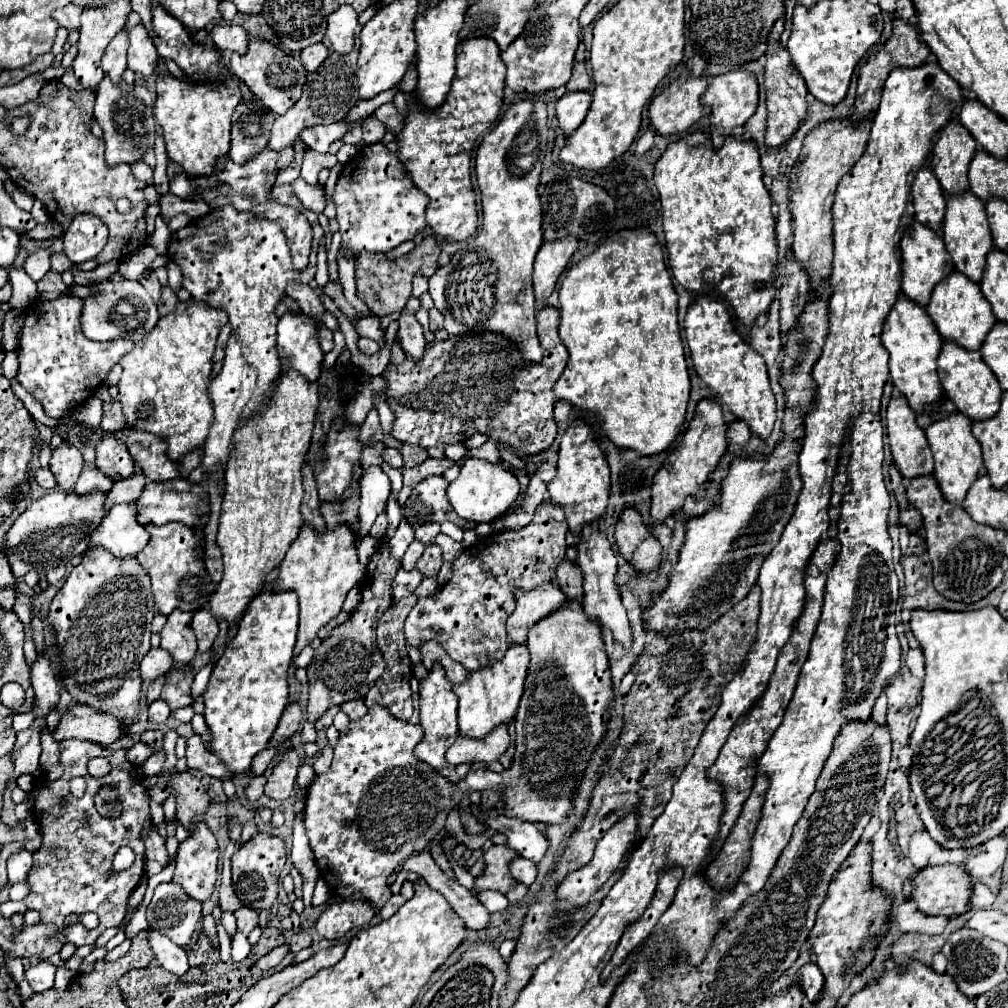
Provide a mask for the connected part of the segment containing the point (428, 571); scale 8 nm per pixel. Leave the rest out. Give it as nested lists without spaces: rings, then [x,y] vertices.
[[[430,544],[426,548],[426,552],[420,556],[416,568],[424,574],[424,576],[436,576],[438,570],[442,566],[442,550],[436,544]]]

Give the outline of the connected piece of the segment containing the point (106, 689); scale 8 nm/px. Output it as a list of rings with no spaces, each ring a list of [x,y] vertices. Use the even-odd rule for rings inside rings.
[[[88,548],[82,554],[82,562],[70,572],[62,590],[58,590],[58,594],[50,604],[48,620],[58,636],[60,666],[64,672],[74,672],[64,676],[66,690],[70,694],[110,694],[102,700],[94,698],[90,706],[96,706],[102,712],[120,718],[126,730],[130,728],[130,720],[136,716],[138,710],[138,700],[142,690],[142,676],[138,672],[138,664],[142,662],[142,656],[146,656],[146,652],[150,650],[150,622],[156,612],[158,610],[150,590],[150,576],[138,564],[136,556],[118,558],[110,556],[110,552],[106,552],[104,548]],[[106,672],[120,672],[120,674],[106,678]]]

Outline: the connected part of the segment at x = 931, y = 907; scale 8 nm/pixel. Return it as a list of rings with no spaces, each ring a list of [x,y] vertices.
[[[940,864],[940,866],[928,866],[920,870],[912,878],[912,896],[918,910],[928,916],[960,916],[970,910],[970,898],[972,898],[972,880],[964,866],[960,864]]]

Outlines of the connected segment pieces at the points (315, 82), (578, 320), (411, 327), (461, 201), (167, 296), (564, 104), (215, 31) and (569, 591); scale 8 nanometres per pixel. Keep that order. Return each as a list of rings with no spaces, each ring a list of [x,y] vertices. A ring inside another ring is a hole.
[[[358,46],[348,52],[346,56],[332,52],[314,72],[308,74],[308,82],[304,86],[302,98],[284,114],[276,116],[276,122],[272,126],[270,150],[282,150],[286,146],[292,146],[300,134],[300,130],[316,124],[334,124],[338,120],[344,120],[346,114],[358,104],[358,92],[354,92],[354,72],[356,72],[356,60],[358,60]]]
[[[620,230],[614,236],[610,236],[592,254],[588,254],[580,262],[576,262],[568,270],[566,278],[562,280],[562,288],[560,288],[560,338],[562,338],[564,346],[568,348],[568,352],[572,352],[572,354],[570,354],[566,370],[562,372],[562,376],[558,378],[558,382],[554,386],[556,398],[568,400],[570,404],[574,404],[582,410],[596,412],[602,418],[602,432],[616,446],[630,448],[630,450],[636,450],[636,452],[646,454],[646,456],[660,454],[678,436],[678,432],[684,424],[684,414],[686,414],[686,404],[688,404],[688,394],[690,394],[690,378],[688,378],[688,368],[686,368],[684,346],[682,346],[682,338],[680,338],[676,312],[678,312],[678,296],[674,292],[670,274],[668,274],[666,264],[664,264],[664,254],[662,254],[662,248],[660,248],[656,236],[648,230]]]
[[[404,310],[398,318],[400,322],[400,330],[398,330],[398,338],[402,340],[402,350],[410,356],[410,358],[422,358],[424,354],[424,330],[420,326],[420,322],[416,320],[416,314]]]
[[[478,38],[478,40],[462,40],[456,48],[456,76],[452,80],[452,88],[440,108],[434,108],[434,112],[422,112],[416,110],[418,104],[414,104],[414,96],[408,98],[408,112],[404,116],[404,128],[396,136],[400,162],[412,176],[412,182],[418,190],[428,194],[430,204],[426,210],[428,226],[434,230],[436,236],[464,242],[468,240],[478,226],[478,212],[476,212],[476,196],[470,182],[470,142],[472,136],[486,134],[498,120],[498,112],[502,106],[502,90],[504,90],[504,76],[506,66],[500,58],[500,48],[494,44],[494,40]]]
[[[166,284],[162,288],[162,294],[160,294],[160,300],[158,300],[158,314],[160,316],[166,316],[168,312],[174,310],[174,306],[178,304],[178,298],[176,298],[176,292]]]
[[[588,90],[580,92],[566,92],[556,102],[556,116],[560,120],[560,128],[570,136],[586,118],[588,108],[592,102],[592,94]]]
[[[216,24],[212,28],[212,40],[220,52],[244,54],[248,50],[248,34],[242,26]]]
[[[562,560],[562,564],[556,568],[556,582],[568,600],[582,600],[582,572],[576,562]]]

